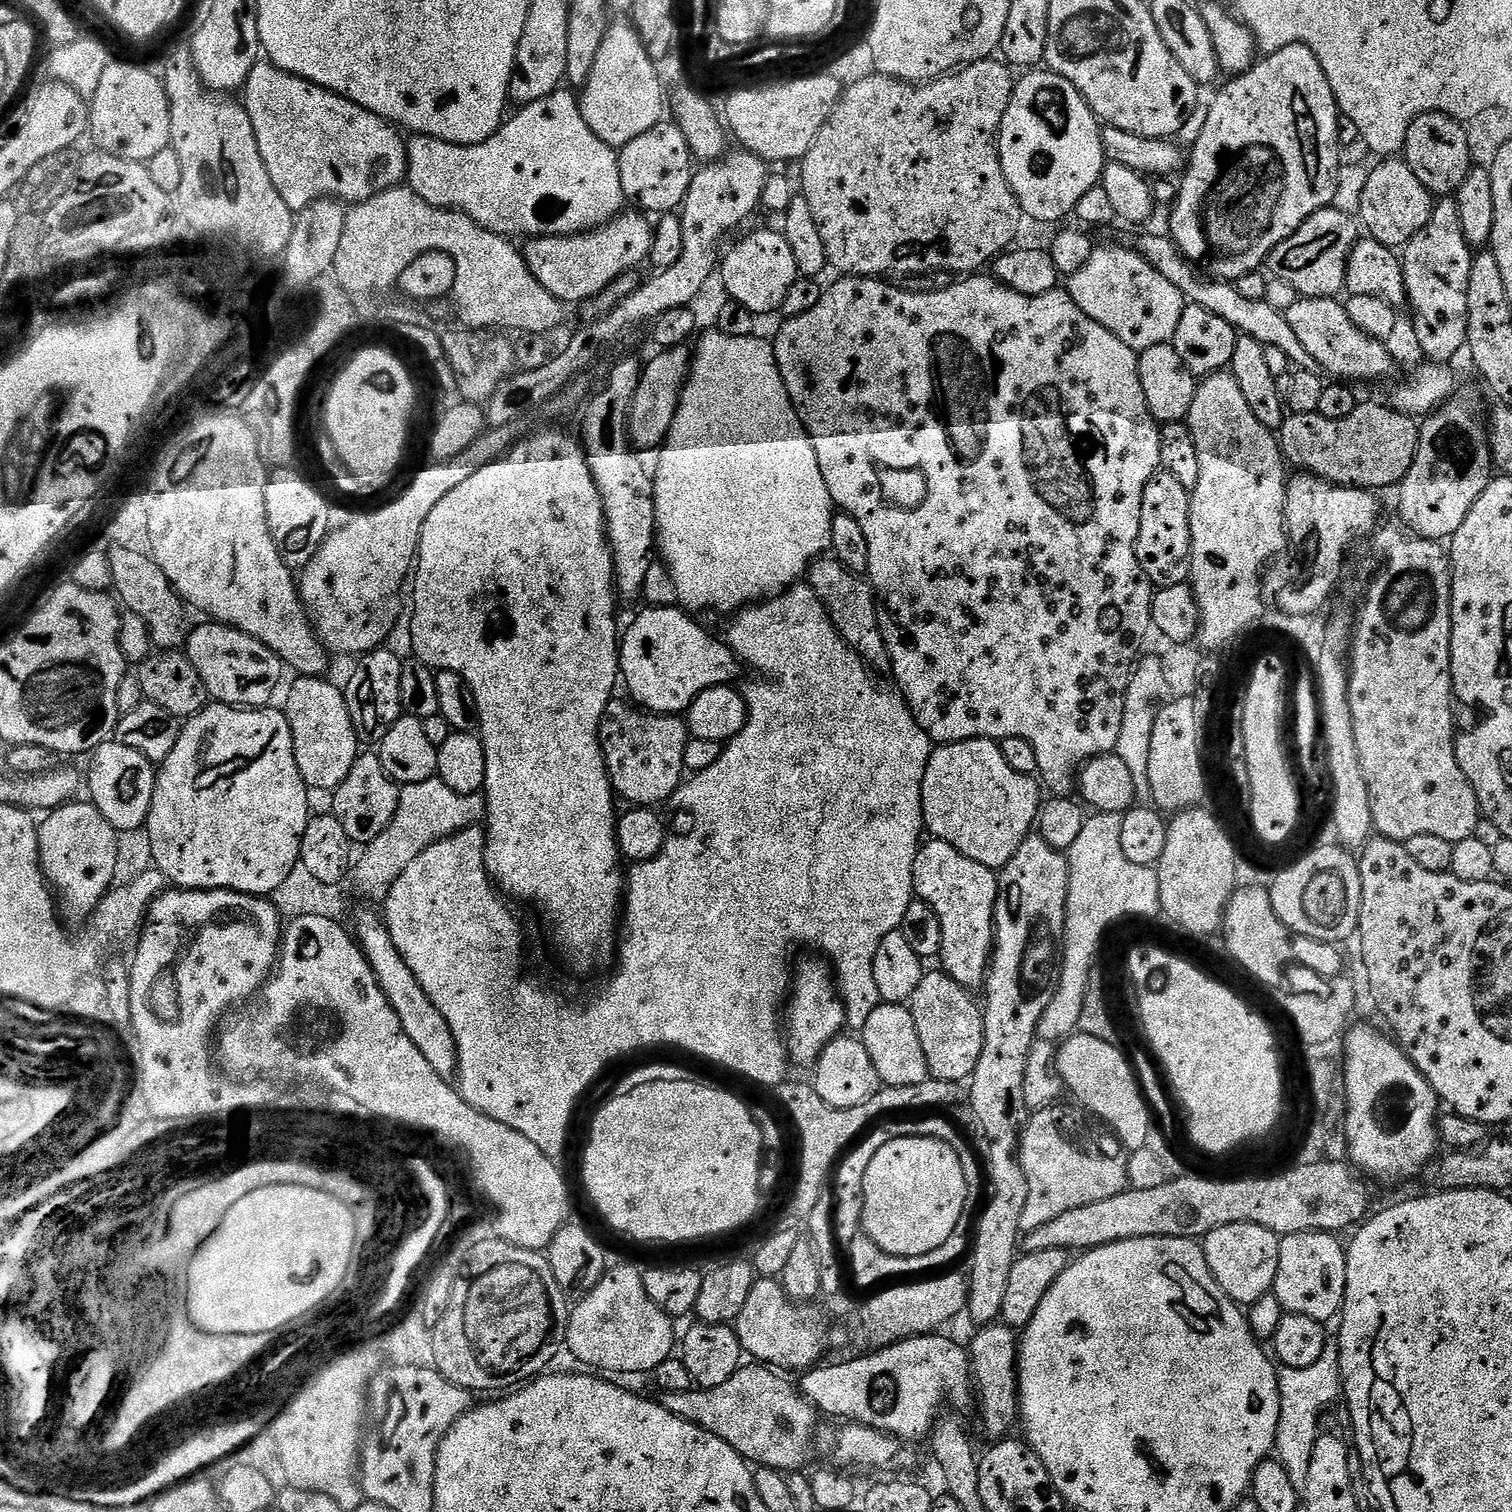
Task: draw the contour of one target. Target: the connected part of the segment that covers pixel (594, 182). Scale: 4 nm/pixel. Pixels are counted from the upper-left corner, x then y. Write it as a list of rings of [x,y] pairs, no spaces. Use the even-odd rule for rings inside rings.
[[[554,91],[548,97],[523,105],[517,116],[509,115],[499,130],[481,144],[451,144],[438,138],[413,135],[406,144],[407,187],[436,208],[465,212],[478,226],[509,238],[570,236],[589,232],[614,219],[626,204],[618,174],[617,149],[602,142],[586,126],[577,93],[564,91]]]

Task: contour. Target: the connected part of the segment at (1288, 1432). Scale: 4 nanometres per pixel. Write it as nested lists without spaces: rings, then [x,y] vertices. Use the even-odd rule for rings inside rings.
[[[1329,1342],[1322,1350],[1322,1356],[1312,1366],[1281,1367],[1278,1375],[1280,1377],[1280,1417],[1274,1456],[1280,1461],[1286,1474],[1290,1476],[1290,1482],[1297,1490],[1300,1490],[1303,1489],[1306,1478],[1310,1474],[1310,1458],[1314,1452],[1316,1437],[1321,1431],[1320,1415],[1323,1414],[1324,1408],[1331,1409],[1342,1396],[1339,1343]]]

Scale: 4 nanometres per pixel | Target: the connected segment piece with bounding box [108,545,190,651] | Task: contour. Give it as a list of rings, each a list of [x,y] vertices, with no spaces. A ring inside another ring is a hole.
[[[111,545],[108,550],[108,561],[115,595],[127,611],[138,614],[146,622],[151,630],[153,645],[161,651],[181,649],[190,631],[190,624],[186,622],[187,607],[172,588],[156,560],[147,553]]]

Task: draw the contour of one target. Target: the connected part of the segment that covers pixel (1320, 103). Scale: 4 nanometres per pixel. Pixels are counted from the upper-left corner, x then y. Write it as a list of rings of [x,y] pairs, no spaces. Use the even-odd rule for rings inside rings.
[[[1305,44],[1282,46],[1282,50],[1267,53],[1227,82],[1213,98],[1192,156],[1190,152],[1187,157],[1182,172],[1184,181],[1179,181],[1179,192],[1170,208],[1170,235],[1191,264],[1205,264],[1209,277],[1235,282],[1246,274],[1261,271],[1268,255],[1281,242],[1293,236],[1318,210],[1331,205],[1342,165],[1342,117],[1314,50]]]

